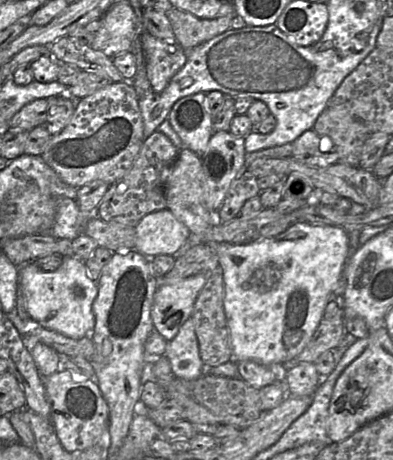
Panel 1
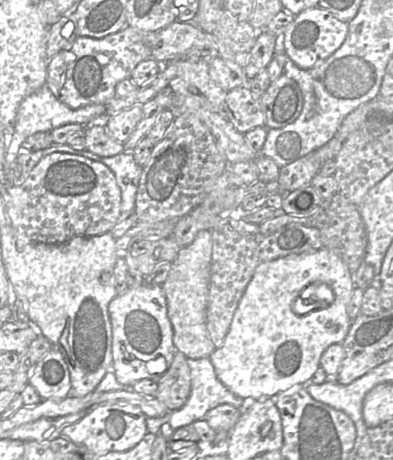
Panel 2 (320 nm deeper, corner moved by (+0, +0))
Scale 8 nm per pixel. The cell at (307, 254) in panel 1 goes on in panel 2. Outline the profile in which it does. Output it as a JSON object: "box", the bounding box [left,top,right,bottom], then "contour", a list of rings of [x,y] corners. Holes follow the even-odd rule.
{"box":[207,246,353,401],"contour":[[[320,246],[318,248],[304,250],[282,257],[275,258],[263,266],[261,266],[248,280],[242,294],[240,295],[235,308],[232,313],[231,320],[225,331],[224,337],[221,343],[212,348],[207,357],[211,360],[213,369],[219,378],[229,390],[234,392],[236,395],[248,401],[254,398],[261,397],[277,397],[284,393],[290,392],[291,390],[302,386],[304,383],[309,381],[309,377],[313,370],[320,365],[320,359],[326,350],[326,348],[334,342],[342,342],[347,335],[349,328],[352,323],[350,316],[350,296],[353,290],[353,273],[352,268],[341,258],[338,251],[332,246]],[[312,282],[324,283],[328,286],[331,293],[331,303],[327,306],[310,306],[315,298],[309,296],[306,291],[307,286]]]}

